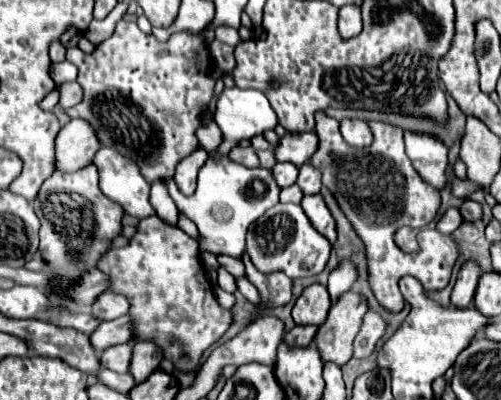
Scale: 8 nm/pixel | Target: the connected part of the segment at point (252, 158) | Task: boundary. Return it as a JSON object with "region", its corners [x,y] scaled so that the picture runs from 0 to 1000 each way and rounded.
{"region":[[[467,365],[455,385],[463,400],[471,400],[475,410],[491,415],[491,420],[515,420],[519,415],[519,400],[511,390],[511,375],[503,365],[487,370],[487,365]]]}

